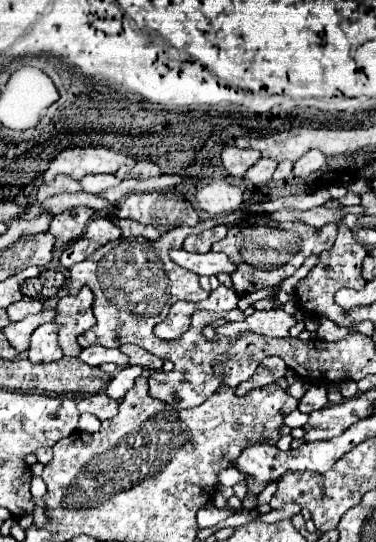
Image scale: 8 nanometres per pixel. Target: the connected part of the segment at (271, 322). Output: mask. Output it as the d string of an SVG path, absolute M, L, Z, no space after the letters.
M274 308L274 310L254 310L250 316L246 316L246 320L218 326L216 332L224 334L228 338L236 338L240 332L252 330L252 332L258 332L258 334L264 334L264 336L284 338L284 336L288 336L290 328L296 322L302 322L306 318L308 318L308 314L304 310L298 310L296 314L288 314L282 308Z

